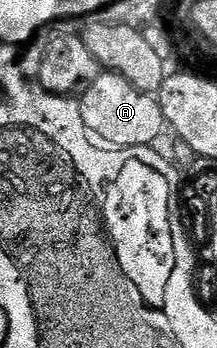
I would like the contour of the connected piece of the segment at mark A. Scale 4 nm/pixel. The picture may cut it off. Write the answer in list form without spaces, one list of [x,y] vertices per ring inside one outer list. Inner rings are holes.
[[[100,73],[82,92],[78,105],[87,134],[111,149],[124,151],[130,147],[152,146],[154,138],[165,129],[158,98],[137,89],[125,77],[114,73]]]

